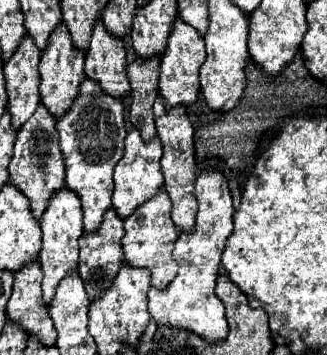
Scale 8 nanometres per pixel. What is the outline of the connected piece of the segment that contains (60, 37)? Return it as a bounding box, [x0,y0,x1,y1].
[40,25,84,117]

